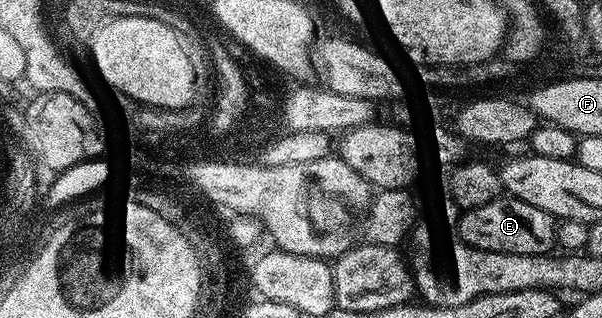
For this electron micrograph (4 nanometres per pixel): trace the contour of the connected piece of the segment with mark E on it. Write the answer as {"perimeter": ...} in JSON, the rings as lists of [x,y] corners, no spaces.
{"perimeter":[[[501,196],[473,209],[465,209],[456,225],[459,239],[474,248],[494,253],[528,254],[539,256],[549,253],[557,241],[556,218],[539,207],[511,196]]]}

